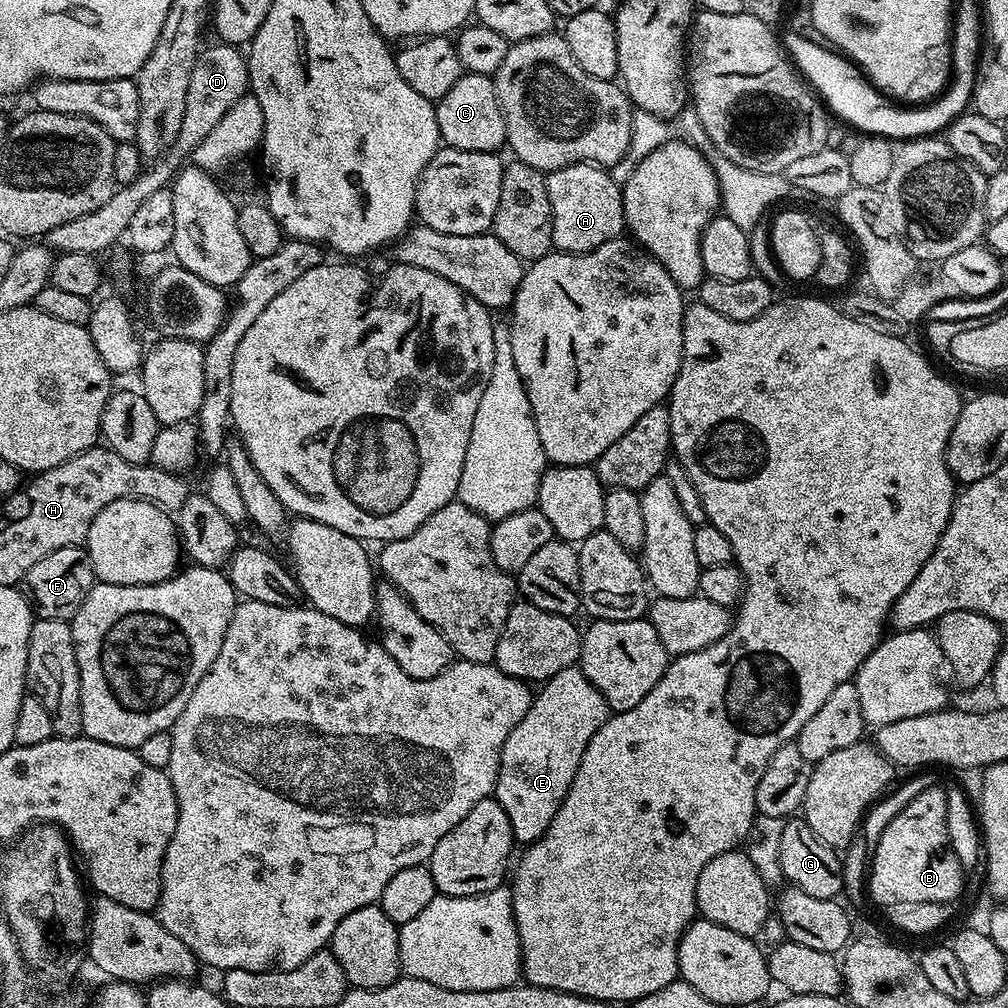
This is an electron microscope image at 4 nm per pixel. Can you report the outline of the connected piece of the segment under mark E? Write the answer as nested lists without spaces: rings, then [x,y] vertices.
[[[579,666],[566,670],[558,670],[551,678],[543,681],[541,692],[537,691],[532,698],[530,710],[526,710],[526,718],[510,730],[510,738],[502,746],[500,765],[496,775],[494,799],[506,810],[506,818],[510,818],[512,838],[517,845],[533,844],[550,826],[554,814],[558,814],[558,806],[566,798],[570,786],[574,782],[574,774],[578,770],[578,762],[582,762],[582,754],[586,754],[586,746],[590,746],[590,738],[598,734],[598,730],[610,715],[606,698],[598,694],[594,682],[586,678]]]

